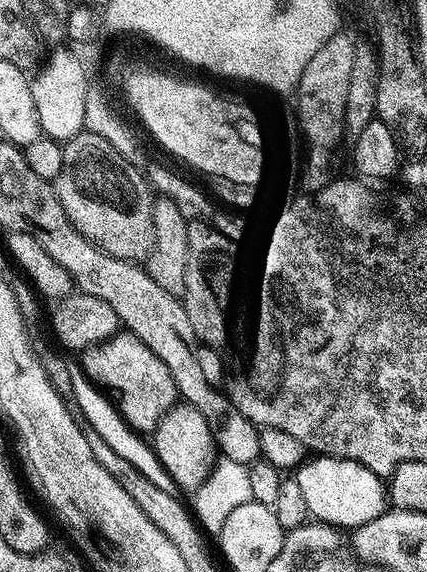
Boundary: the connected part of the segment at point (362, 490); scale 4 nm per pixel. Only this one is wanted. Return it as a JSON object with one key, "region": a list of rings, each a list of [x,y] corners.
{"region":[[[315,457],[296,468],[295,485],[303,493],[309,515],[314,520],[332,524],[338,529],[352,529],[367,521],[375,521],[387,509],[387,483],[382,476],[376,475],[362,463],[350,459],[335,459],[332,457]]]}

